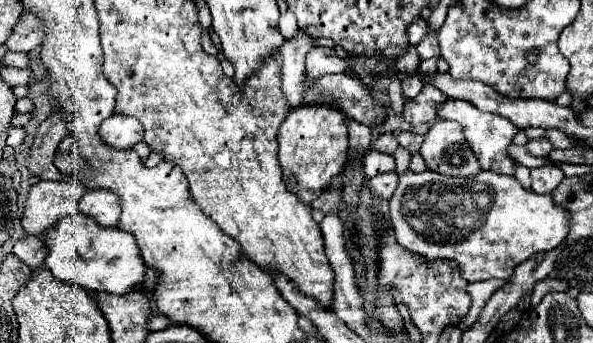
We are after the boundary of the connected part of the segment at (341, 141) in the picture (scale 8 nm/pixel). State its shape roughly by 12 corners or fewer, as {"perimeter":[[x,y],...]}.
{"perimeter":[[300,106],[276,134],[284,184],[312,204],[348,158],[346,114]]}

